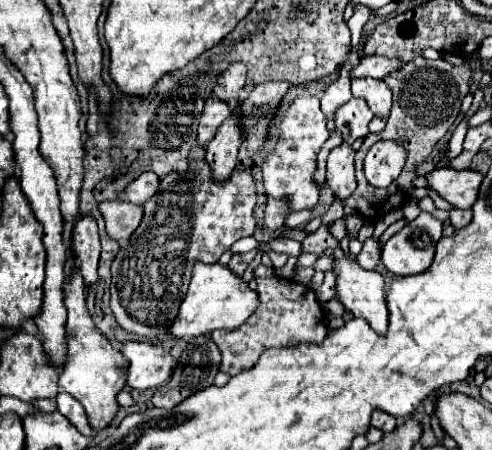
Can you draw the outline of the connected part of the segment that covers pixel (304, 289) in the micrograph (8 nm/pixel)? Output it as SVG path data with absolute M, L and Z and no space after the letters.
M271 276L271 278L257 278L257 292L259 292L259 308L247 322L235 330L215 330L213 342L217 342L223 360L221 372L237 376L243 370L249 370L259 360L261 352L267 348L287 348L297 346L303 342L321 344L327 336L327 326L323 318L323 310L315 292L309 286L303 286L295 280Z

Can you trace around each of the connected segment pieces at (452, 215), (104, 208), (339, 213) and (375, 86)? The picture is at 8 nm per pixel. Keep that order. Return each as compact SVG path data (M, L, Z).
M451 208L449 210L449 220L455 228L465 228L473 218L473 210L461 210L461 208Z
M105 200L99 204L107 234L115 240L129 238L143 220L143 208L127 200Z
M335 196L335 200L333 200L333 204L329 206L329 210L327 210L327 214L323 216L323 222L325 224L331 224L331 222L335 222L335 220L339 220L339 218L343 218L343 202L339 200L339 196Z
M357 78L351 82L351 92L357 98L367 100L375 116L389 118L391 114L391 90L383 80L375 78Z

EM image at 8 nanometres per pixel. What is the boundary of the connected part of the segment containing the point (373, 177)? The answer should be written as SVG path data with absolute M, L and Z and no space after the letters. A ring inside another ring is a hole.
M391 140L375 143L365 156L365 178L379 188L387 188L403 170L405 149Z

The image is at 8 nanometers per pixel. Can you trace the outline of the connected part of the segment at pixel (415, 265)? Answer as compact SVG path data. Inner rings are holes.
M421 212L413 222L385 242L381 250L385 268L395 276L425 272L433 262L441 230L441 220L433 218L429 212Z

